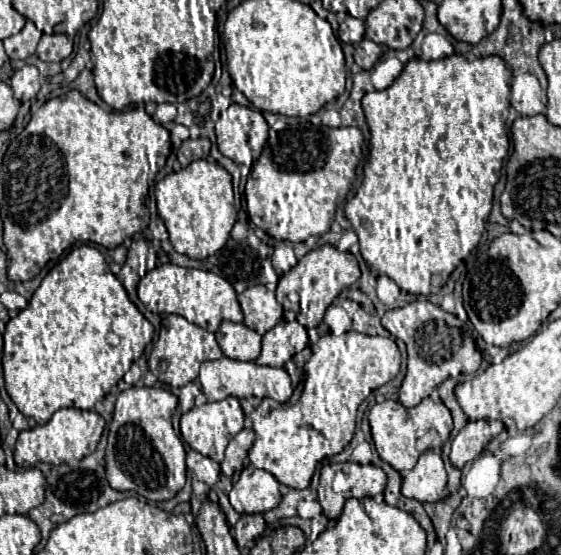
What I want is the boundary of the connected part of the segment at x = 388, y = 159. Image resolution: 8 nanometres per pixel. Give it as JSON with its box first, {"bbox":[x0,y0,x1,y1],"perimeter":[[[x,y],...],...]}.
{"bbox":[344,56,512,296],"perimeter":[[[448,56],[448,58],[432,60],[432,62],[412,58],[390,88],[382,92],[374,90],[362,98],[362,108],[364,108],[366,122],[372,134],[370,138],[372,150],[370,150],[368,164],[364,166],[362,186],[358,188],[356,196],[346,202],[344,214],[350,220],[354,232],[358,234],[360,254],[366,260],[366,264],[372,266],[372,270],[376,270],[378,276],[388,276],[390,280],[394,280],[400,286],[400,290],[408,294],[422,294],[422,296],[438,294],[442,286],[448,282],[454,268],[462,262],[462,258],[466,258],[478,246],[482,232],[484,232],[486,218],[490,216],[490,210],[492,210],[494,184],[498,182],[498,176],[502,172],[502,164],[504,164],[504,158],[510,146],[508,134],[506,134],[506,118],[508,118],[508,108],[510,108],[510,80],[512,80],[512,70],[498,56],[476,58],[474,62],[468,62],[464,56]]]}

